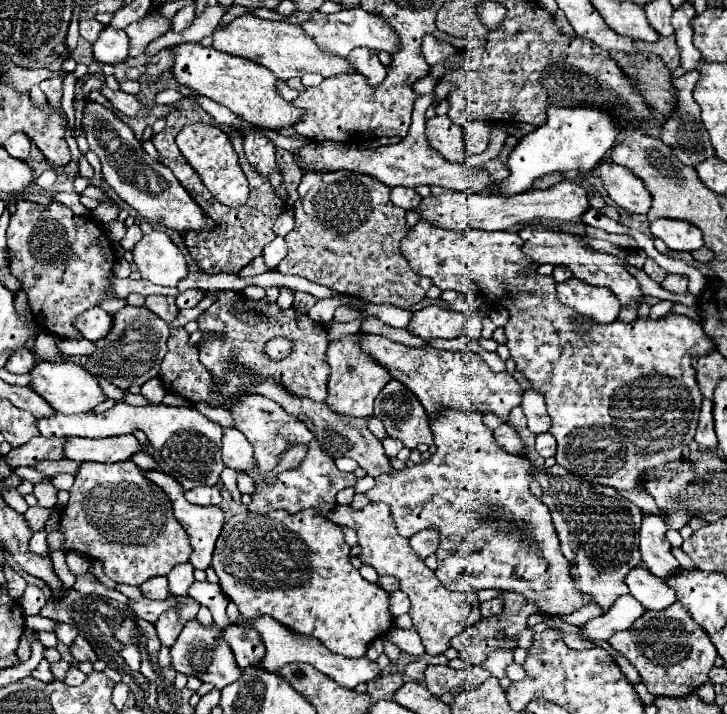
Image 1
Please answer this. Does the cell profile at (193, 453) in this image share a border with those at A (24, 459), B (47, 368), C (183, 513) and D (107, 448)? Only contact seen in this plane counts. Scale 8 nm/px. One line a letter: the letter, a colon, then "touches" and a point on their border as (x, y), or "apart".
A: touches (50, 438)
B: touches (73, 413)
C: touches (172, 477)
D: touches (98, 437)

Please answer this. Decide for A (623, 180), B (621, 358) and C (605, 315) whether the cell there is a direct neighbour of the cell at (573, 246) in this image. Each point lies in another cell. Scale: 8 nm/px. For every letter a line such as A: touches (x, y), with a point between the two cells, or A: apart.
A: apart
B: touches (523, 245)
C: touches (600, 286)

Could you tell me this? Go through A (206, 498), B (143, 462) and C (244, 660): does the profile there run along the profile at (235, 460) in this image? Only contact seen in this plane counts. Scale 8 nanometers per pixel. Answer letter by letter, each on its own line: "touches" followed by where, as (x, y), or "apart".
A: apart
B: apart
C: apart

